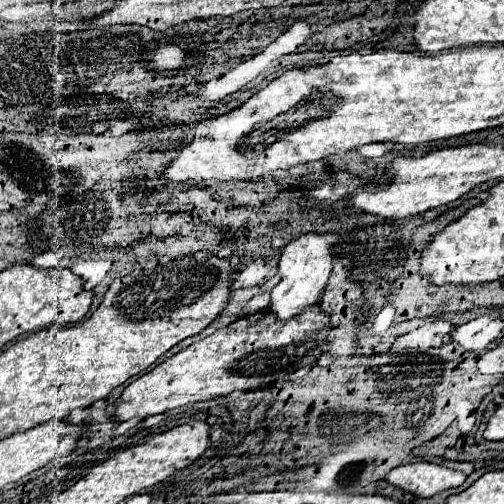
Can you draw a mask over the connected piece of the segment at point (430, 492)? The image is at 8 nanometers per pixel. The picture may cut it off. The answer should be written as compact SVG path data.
M417 461L417 463L399 465L391 469L387 475L387 481L413 495L433 497L445 489L461 487L465 481L465 475L461 471L453 471L443 465Z

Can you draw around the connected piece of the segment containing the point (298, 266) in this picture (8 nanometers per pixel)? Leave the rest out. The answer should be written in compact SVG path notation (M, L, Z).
M307 233L307 235L299 235L283 249L283 255L279 259L279 273L283 275L283 279L271 291L271 311L277 313L279 319L291 319L297 313L303 313L305 307L313 305L319 299L333 271L333 259L335 259L333 247L337 243L339 243L337 235Z

